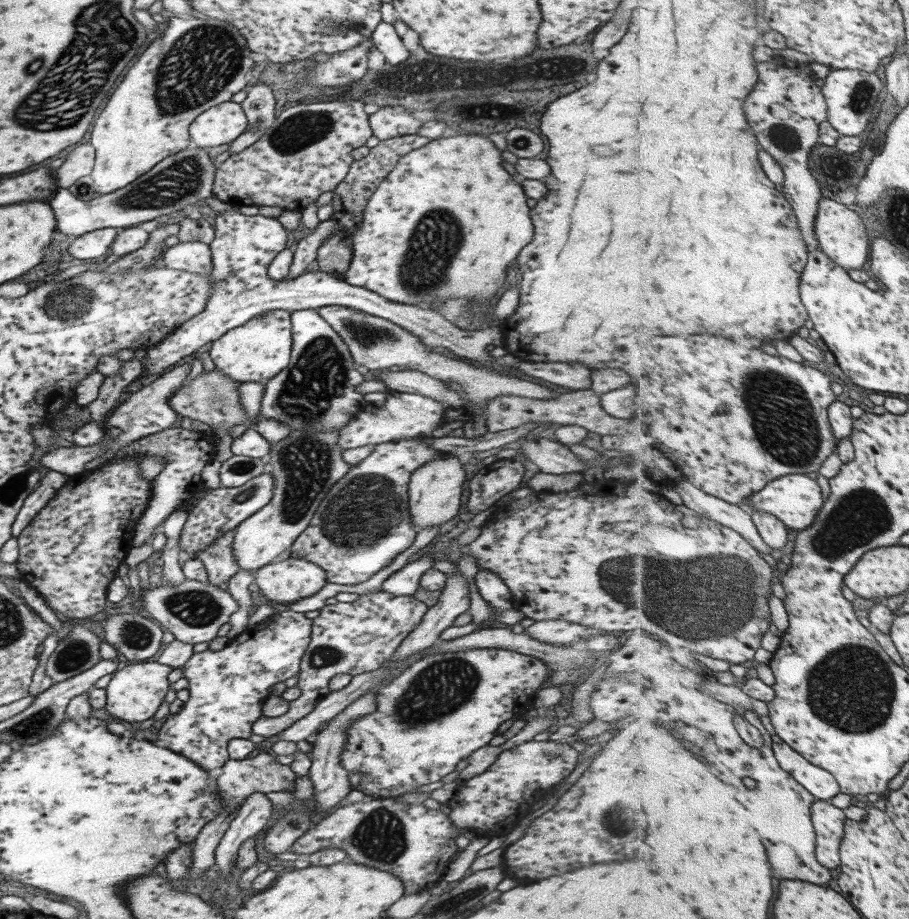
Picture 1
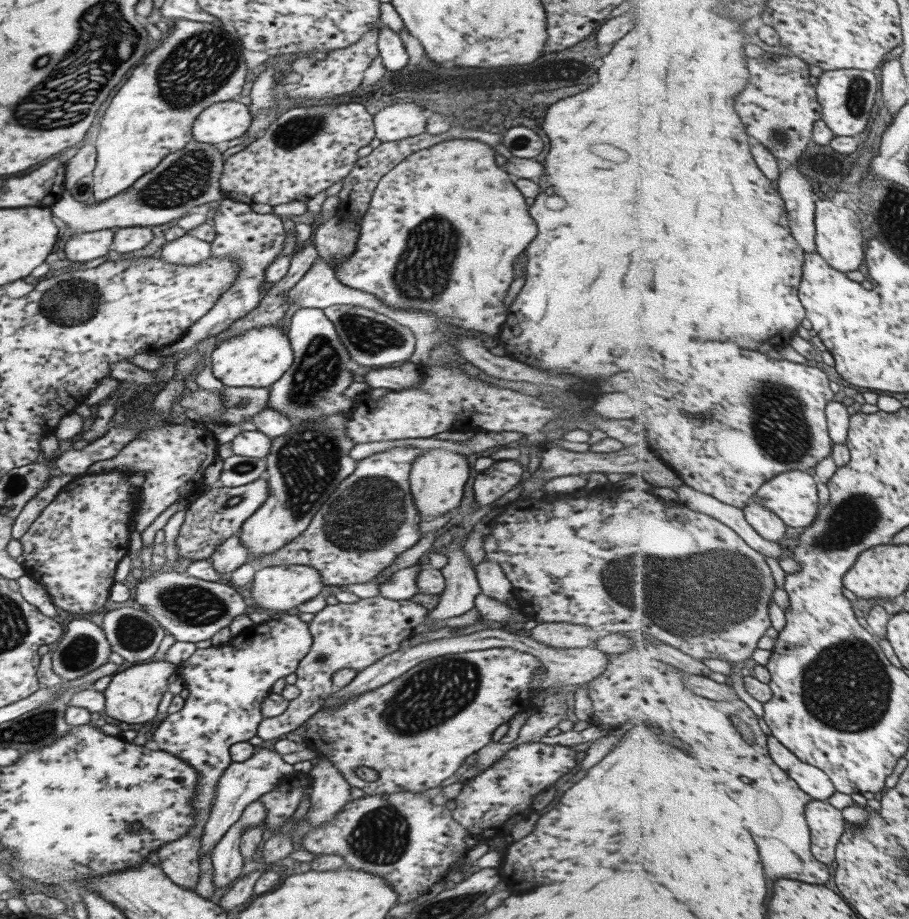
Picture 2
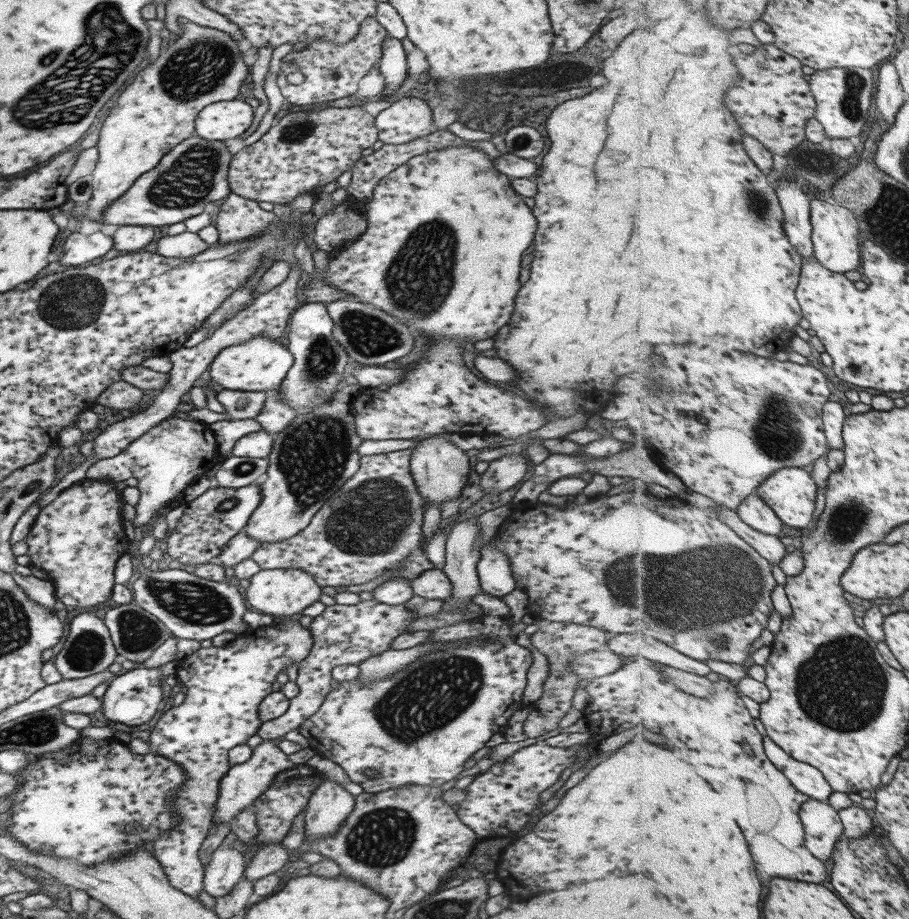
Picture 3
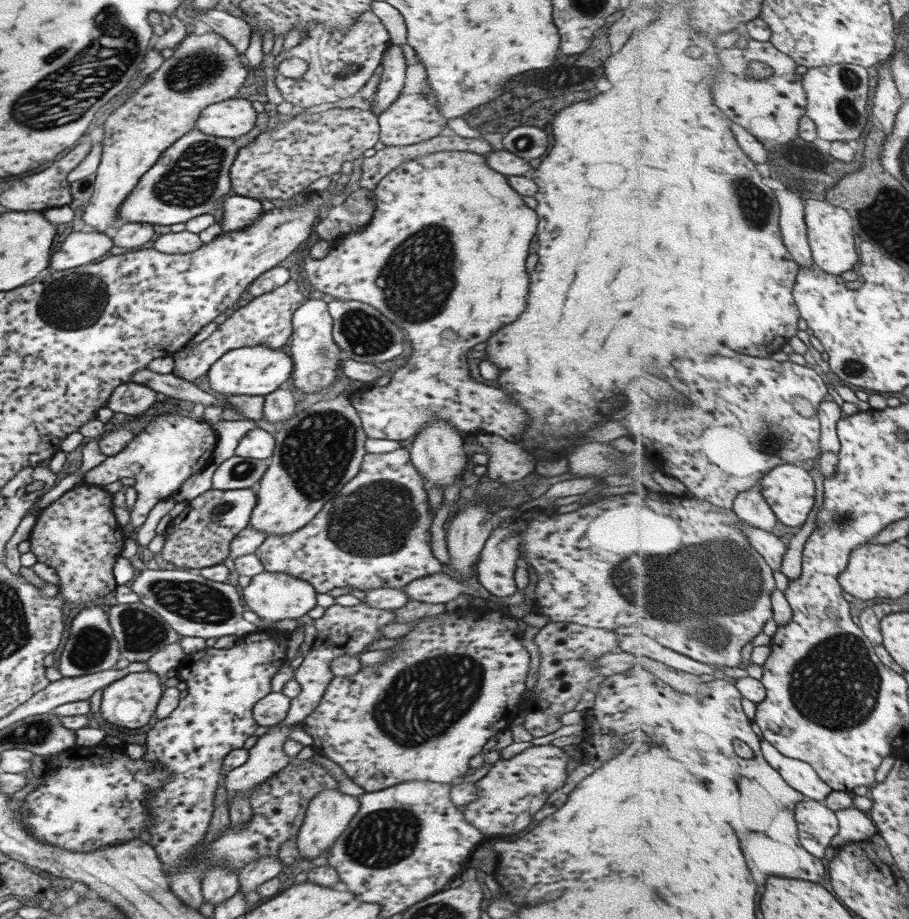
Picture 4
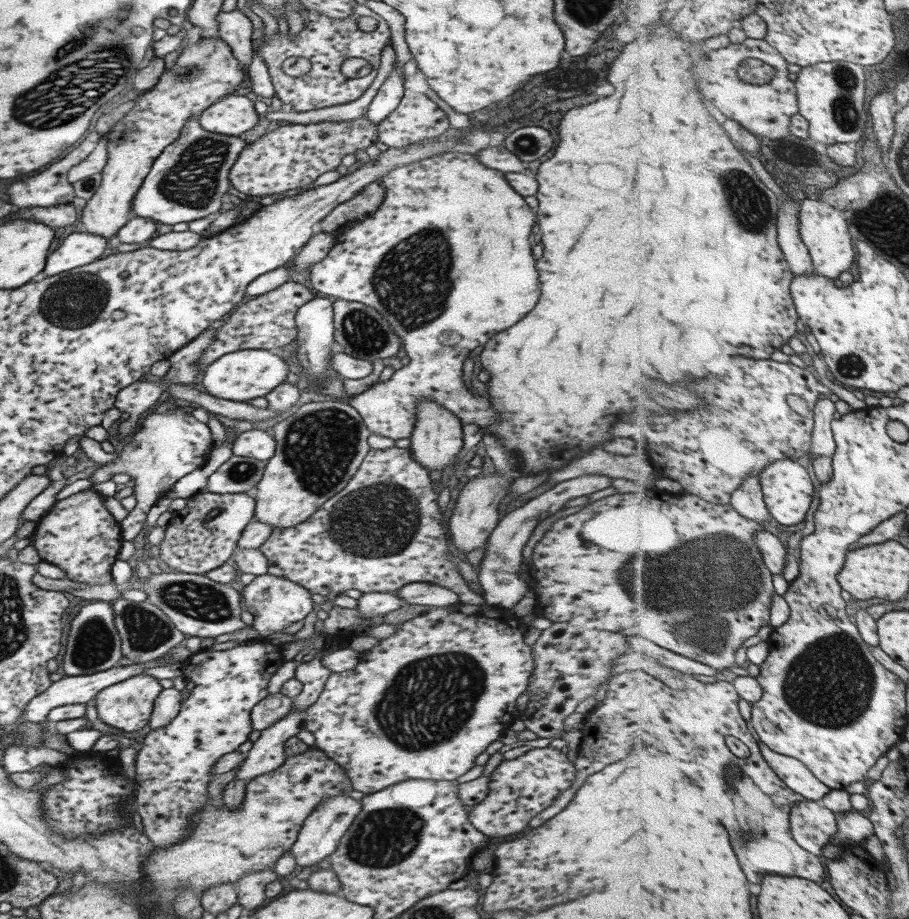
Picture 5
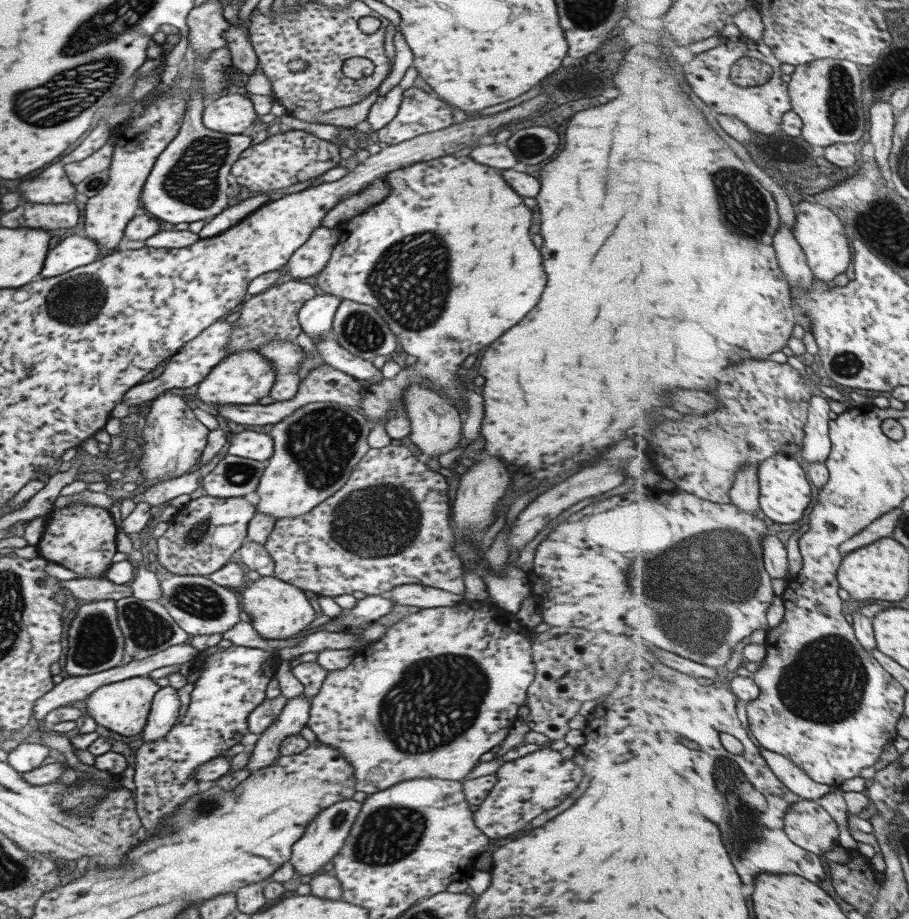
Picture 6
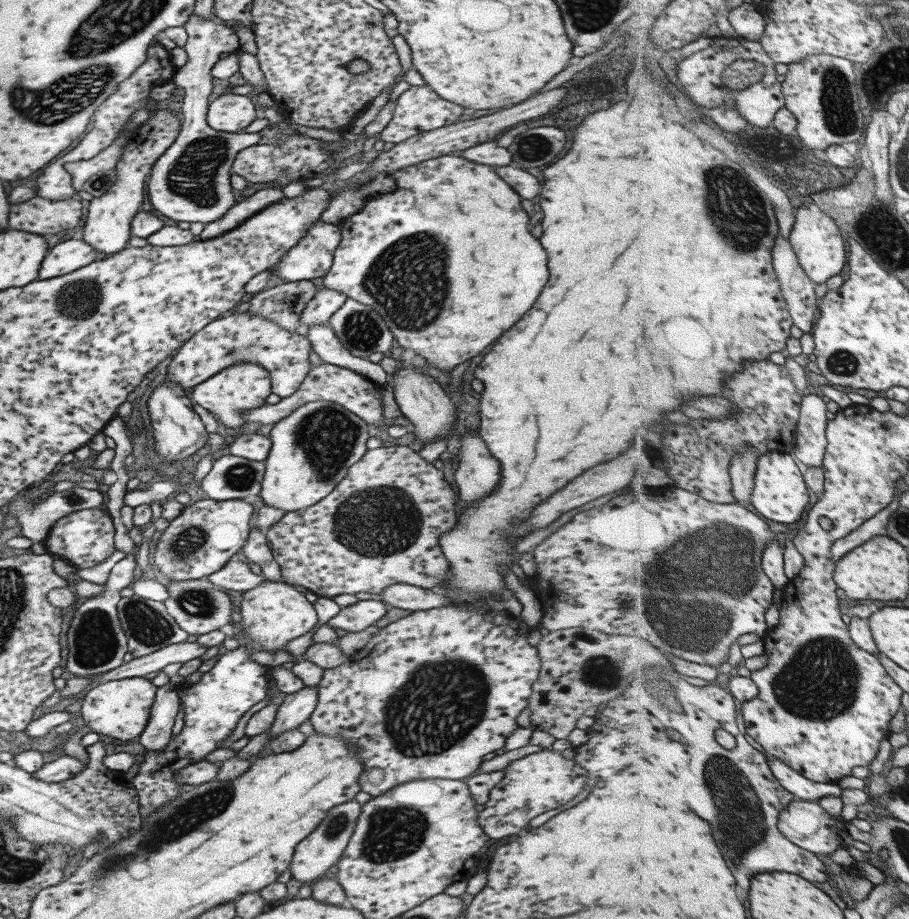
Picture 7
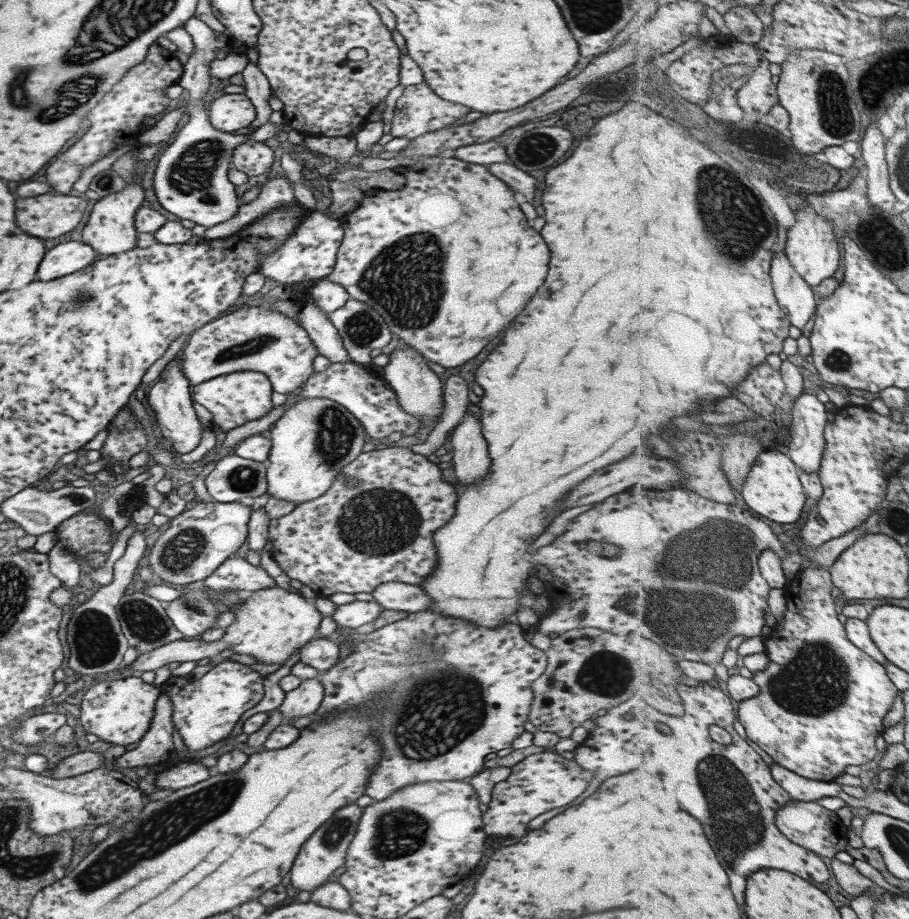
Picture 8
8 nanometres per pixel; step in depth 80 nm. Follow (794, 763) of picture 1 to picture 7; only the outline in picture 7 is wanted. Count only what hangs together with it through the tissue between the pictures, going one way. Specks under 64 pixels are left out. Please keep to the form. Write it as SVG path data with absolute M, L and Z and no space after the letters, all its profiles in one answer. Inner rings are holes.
M766 754L766 758L779 782L789 792L797 796L798 800L818 801L826 796L840 797L843 794L841 786L835 783L829 784L811 780L809 777L803 776L803 773L791 768L791 765L771 756L771 754Z

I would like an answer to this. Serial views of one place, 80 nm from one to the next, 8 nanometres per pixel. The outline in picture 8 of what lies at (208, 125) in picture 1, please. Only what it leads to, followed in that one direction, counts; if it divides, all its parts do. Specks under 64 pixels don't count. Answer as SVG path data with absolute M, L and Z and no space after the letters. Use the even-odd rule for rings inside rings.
M224 94L208 103L208 121L217 130L231 133L247 127L255 120L256 112L250 100L241 94Z

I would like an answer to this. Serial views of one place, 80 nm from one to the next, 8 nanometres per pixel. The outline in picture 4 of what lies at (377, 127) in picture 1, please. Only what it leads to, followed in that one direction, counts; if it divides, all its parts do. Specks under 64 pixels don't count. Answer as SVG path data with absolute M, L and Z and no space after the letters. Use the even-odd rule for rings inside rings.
M420 93L399 95L376 116L376 121L378 122L378 141L385 146L409 146L435 138L439 136L447 122L438 112L437 106L429 105L425 101L425 96Z

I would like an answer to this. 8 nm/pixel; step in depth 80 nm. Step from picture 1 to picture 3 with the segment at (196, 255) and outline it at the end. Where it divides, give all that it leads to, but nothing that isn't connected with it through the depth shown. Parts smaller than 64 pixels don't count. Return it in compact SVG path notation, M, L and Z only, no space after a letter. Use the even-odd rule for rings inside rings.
M184 231L161 237L157 241L155 252L165 258L189 258L201 254L207 247L208 244L199 235Z

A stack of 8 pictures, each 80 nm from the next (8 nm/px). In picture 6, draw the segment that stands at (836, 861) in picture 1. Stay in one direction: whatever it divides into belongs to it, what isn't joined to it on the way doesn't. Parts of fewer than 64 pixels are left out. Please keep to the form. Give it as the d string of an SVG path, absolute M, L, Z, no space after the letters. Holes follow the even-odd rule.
M802 799L787 811L784 826L795 844L815 854L839 846L839 826L833 815L818 801Z

